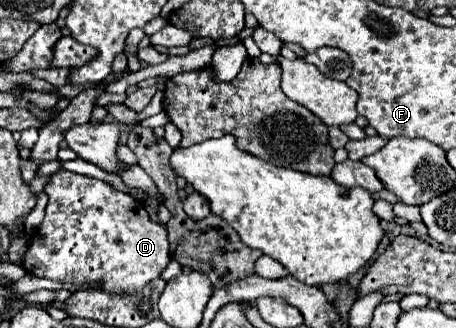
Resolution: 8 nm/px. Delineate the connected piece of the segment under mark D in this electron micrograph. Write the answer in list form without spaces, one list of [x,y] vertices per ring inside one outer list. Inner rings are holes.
[[[64,169],[48,177],[44,193],[48,195],[46,215],[30,237],[22,265],[26,273],[72,285],[100,285],[106,293],[132,297],[168,267],[172,257],[166,225],[152,221],[144,203],[130,193]]]

